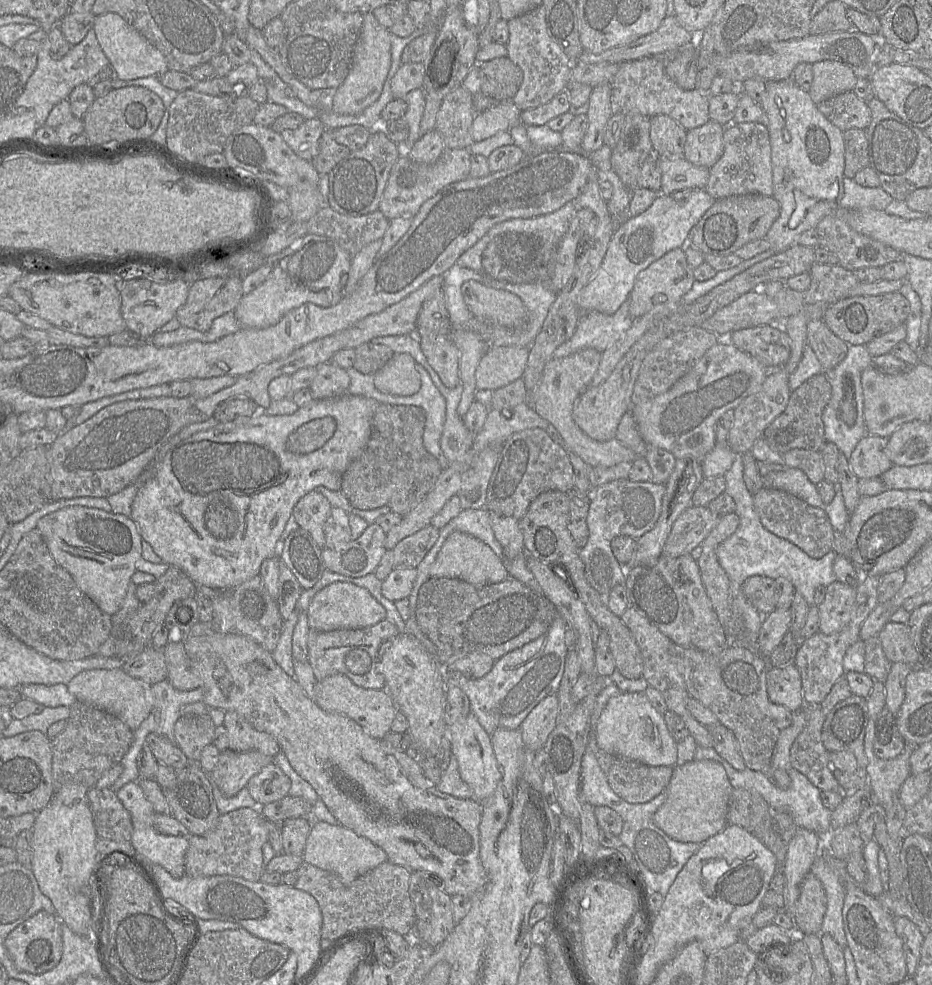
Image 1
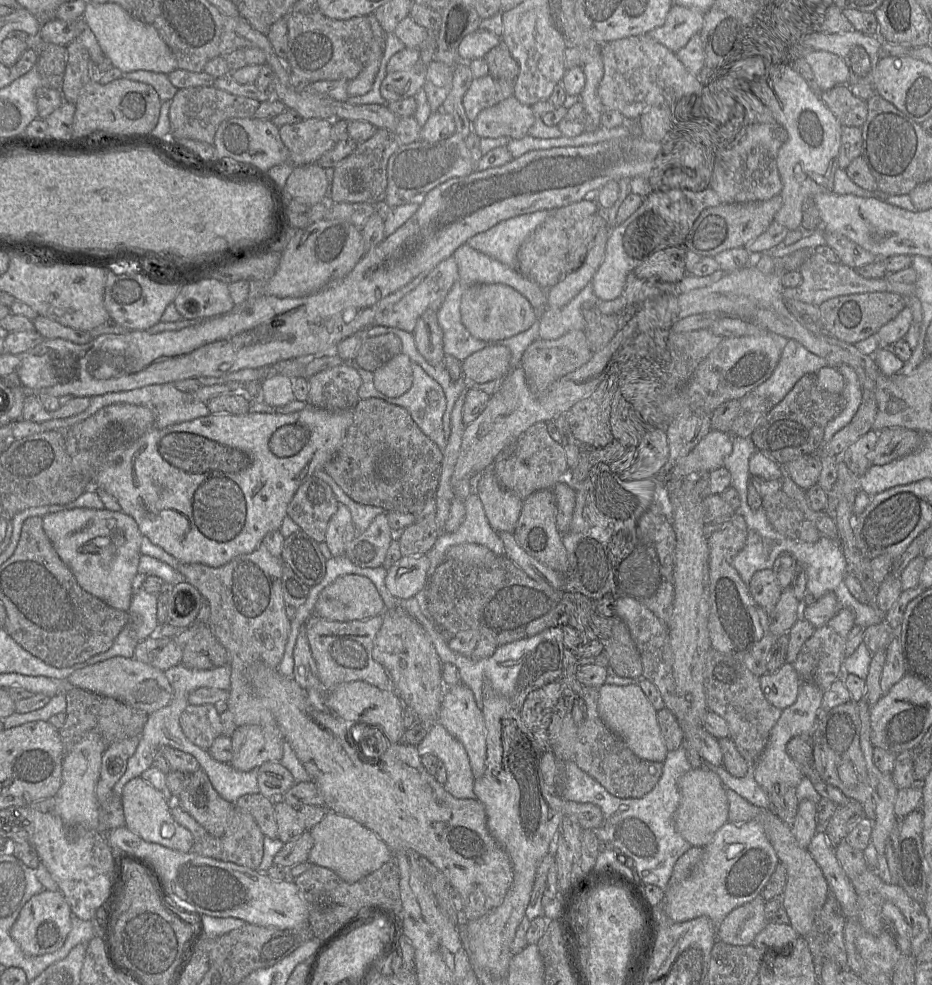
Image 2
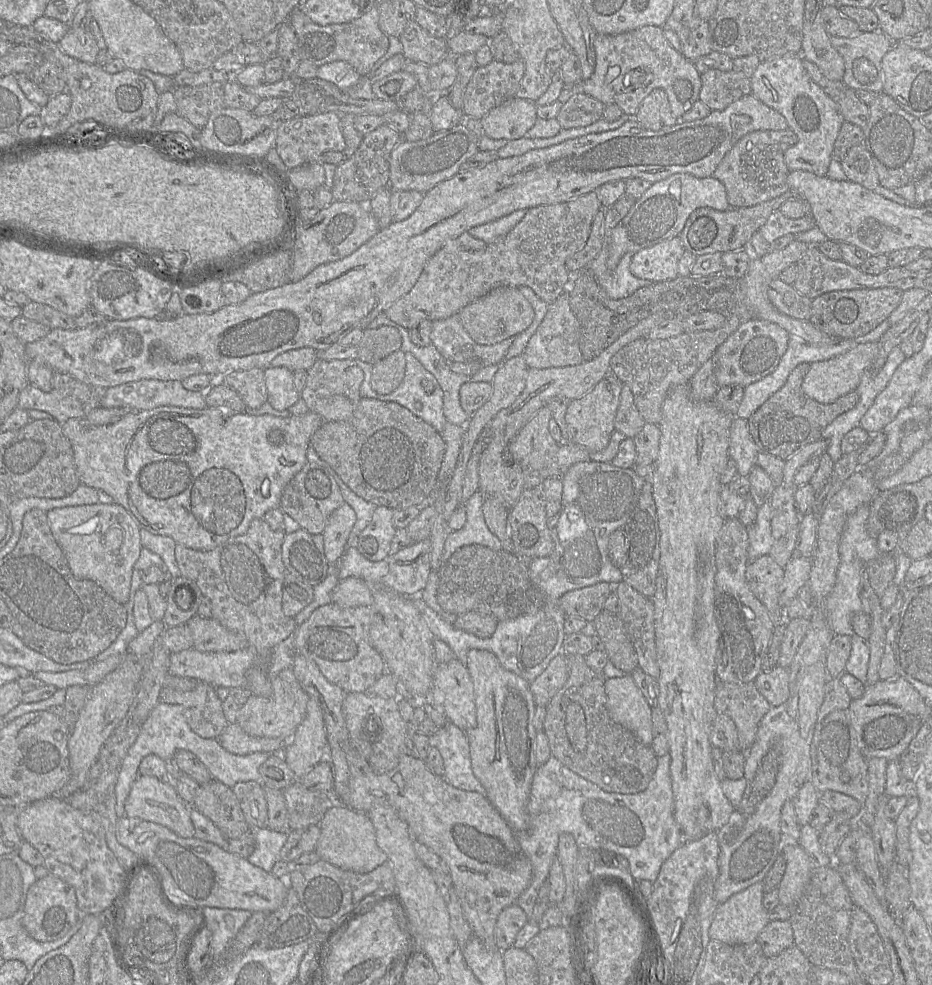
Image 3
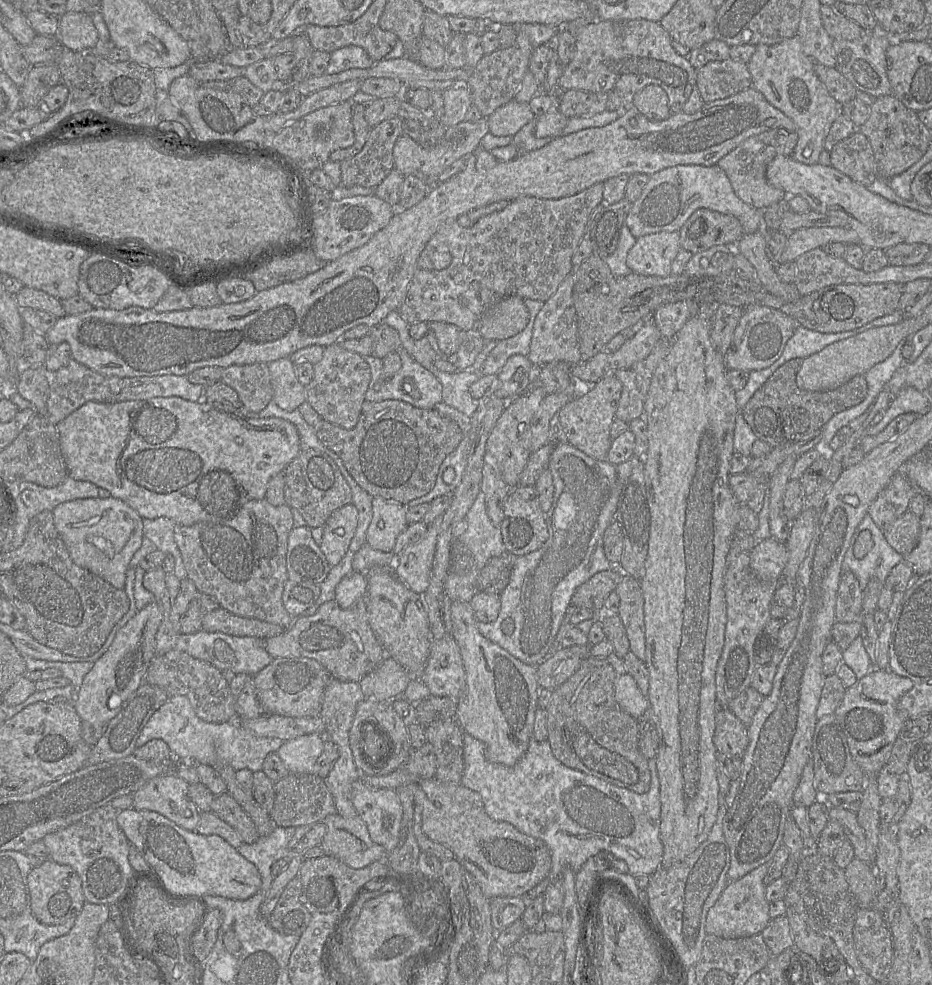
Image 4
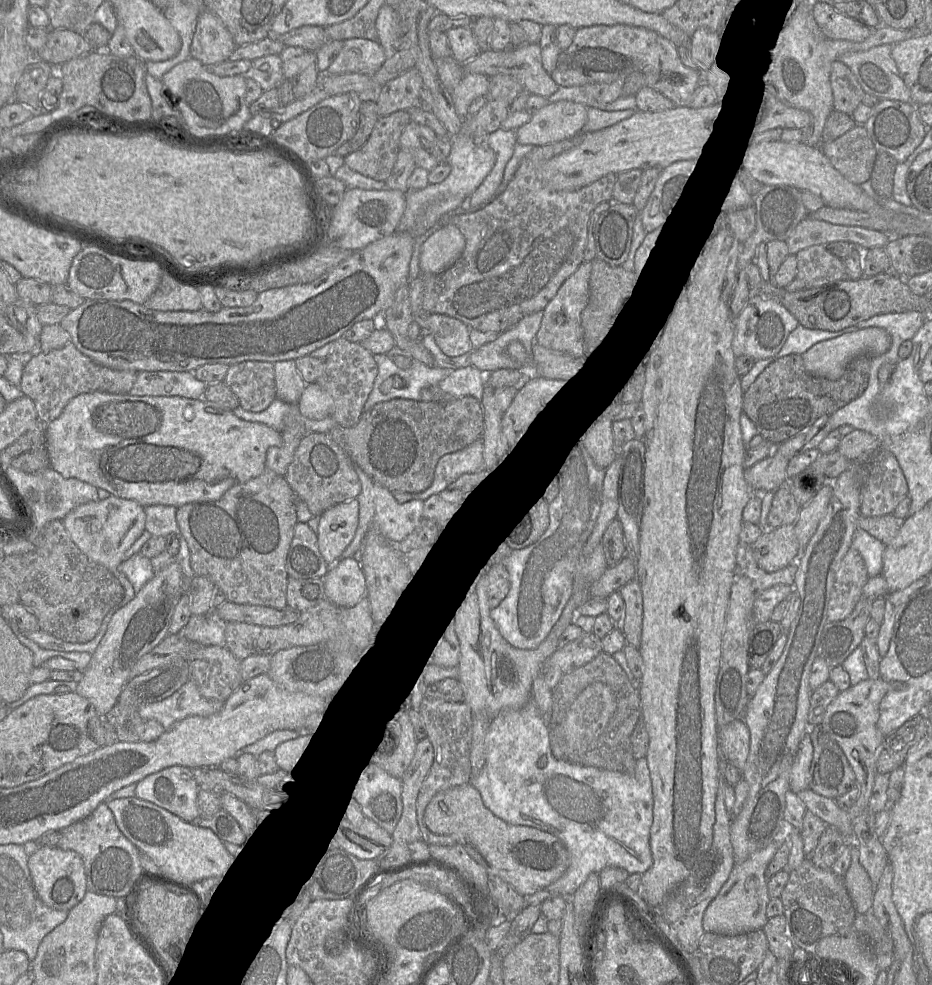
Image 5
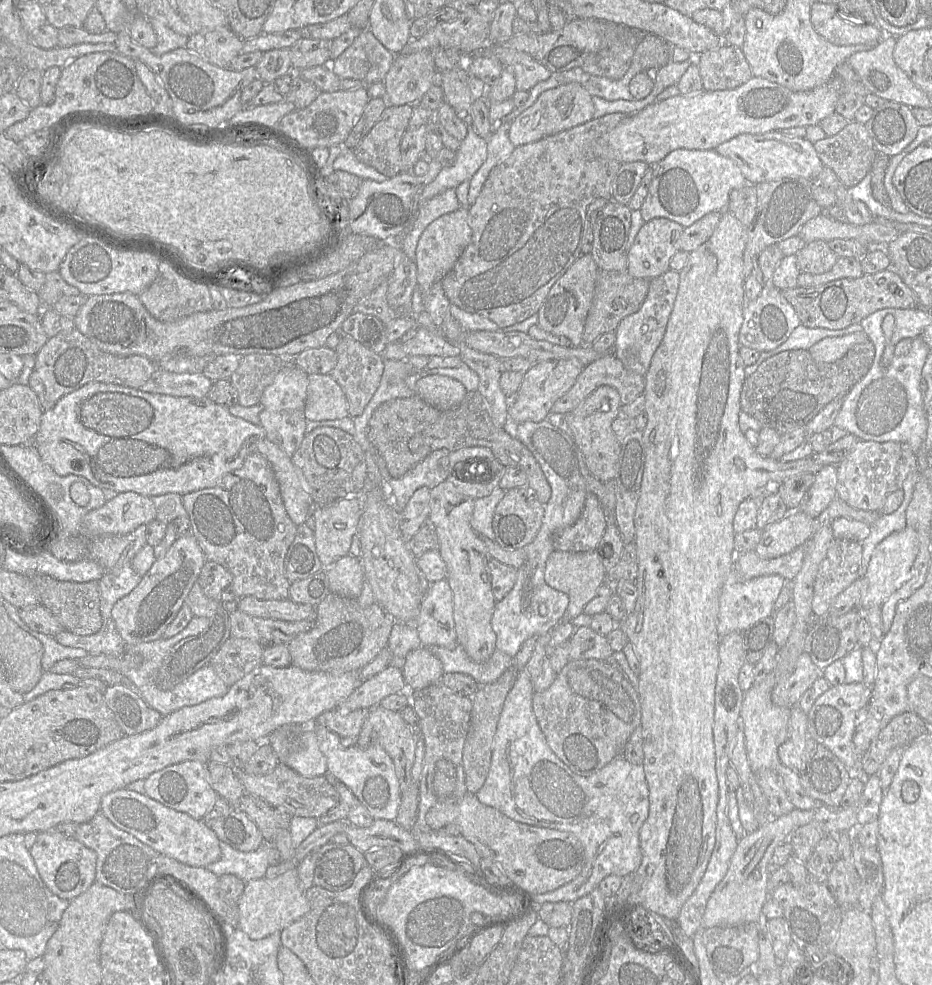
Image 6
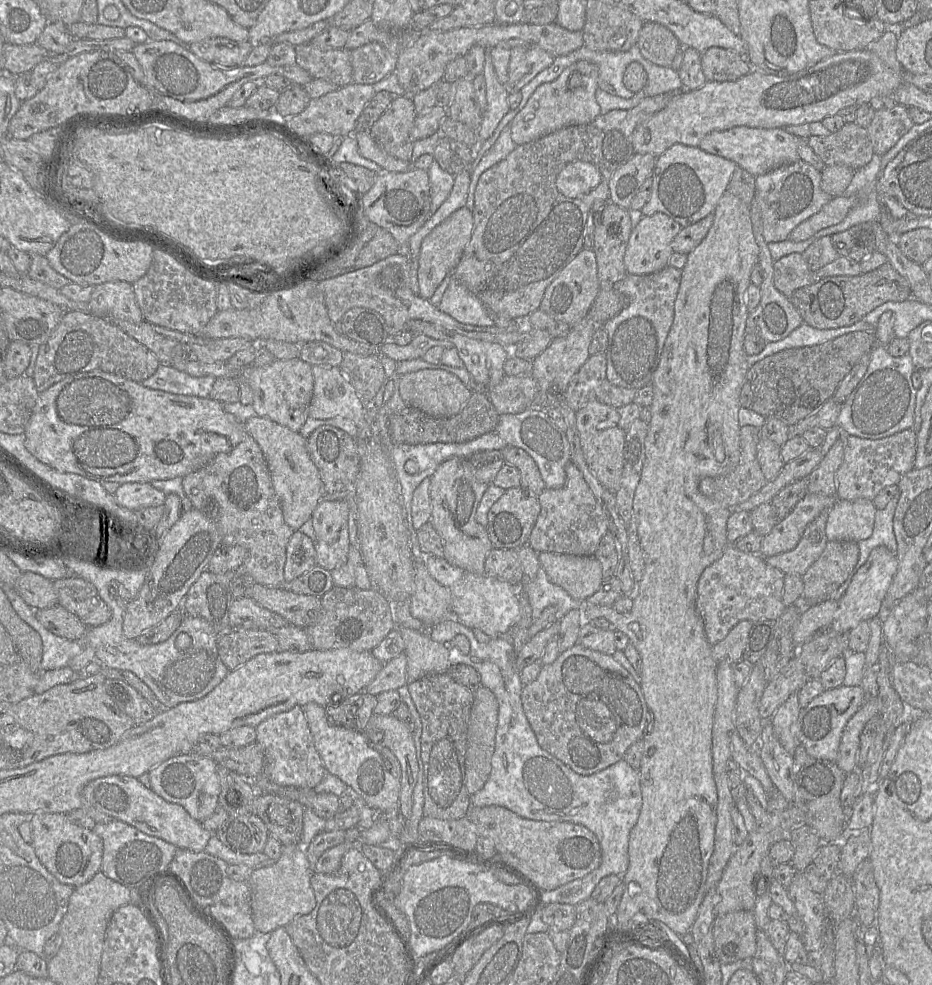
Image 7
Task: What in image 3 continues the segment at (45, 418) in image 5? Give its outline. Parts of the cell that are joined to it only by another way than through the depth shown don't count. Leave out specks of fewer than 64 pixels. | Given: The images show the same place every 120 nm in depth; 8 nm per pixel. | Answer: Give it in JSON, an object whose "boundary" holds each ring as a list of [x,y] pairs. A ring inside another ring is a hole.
{"boundary":[[[75,378],[49,392],[28,383],[19,394],[18,407],[47,412],[62,424],[71,418],[85,418],[91,410],[100,407],[106,389]]]}

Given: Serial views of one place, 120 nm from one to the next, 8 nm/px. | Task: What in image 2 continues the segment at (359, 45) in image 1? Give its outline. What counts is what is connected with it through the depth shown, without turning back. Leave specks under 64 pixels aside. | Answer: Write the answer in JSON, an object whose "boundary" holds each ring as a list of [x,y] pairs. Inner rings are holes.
{"boundary":[[[374,13],[368,15],[370,25],[375,36],[372,45],[372,51],[362,71],[356,78],[348,82],[347,93],[350,97],[361,96],[368,93],[379,71],[381,59],[383,56],[385,39],[387,33],[379,24]]]}

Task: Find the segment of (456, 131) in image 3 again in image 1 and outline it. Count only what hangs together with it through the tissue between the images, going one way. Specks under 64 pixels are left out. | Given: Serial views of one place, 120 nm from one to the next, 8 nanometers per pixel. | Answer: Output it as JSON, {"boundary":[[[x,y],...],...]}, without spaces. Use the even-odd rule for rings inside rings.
{"boundary":[[[468,149],[446,150],[432,164],[415,162],[403,152],[393,165],[382,195],[379,210],[388,219],[413,218],[424,202],[449,184],[469,178],[471,154]]]}

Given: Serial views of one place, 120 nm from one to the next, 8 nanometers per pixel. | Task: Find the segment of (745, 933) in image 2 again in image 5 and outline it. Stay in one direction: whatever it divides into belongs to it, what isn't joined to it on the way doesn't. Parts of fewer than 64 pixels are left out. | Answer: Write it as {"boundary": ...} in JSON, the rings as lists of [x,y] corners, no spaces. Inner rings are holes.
{"boundary":[[[773,841],[767,847],[751,854],[744,862],[734,865],[728,880],[704,912],[702,926],[705,932],[738,935],[765,926],[768,920],[766,908],[770,901],[765,871],[778,847],[779,844]]]}

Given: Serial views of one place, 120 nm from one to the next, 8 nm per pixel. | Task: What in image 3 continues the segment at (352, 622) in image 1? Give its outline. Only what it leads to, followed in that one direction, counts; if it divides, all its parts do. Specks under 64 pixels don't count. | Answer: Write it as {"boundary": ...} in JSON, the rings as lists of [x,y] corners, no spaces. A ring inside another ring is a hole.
{"boundary":[[[348,577],[341,580],[332,592],[331,603],[342,608],[371,607],[373,588],[363,579]]]}

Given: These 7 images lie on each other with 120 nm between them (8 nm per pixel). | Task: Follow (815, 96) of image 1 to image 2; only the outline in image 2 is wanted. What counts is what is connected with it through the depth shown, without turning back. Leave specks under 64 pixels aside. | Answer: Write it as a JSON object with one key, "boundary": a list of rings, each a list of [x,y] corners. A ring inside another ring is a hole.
{"boundary":[[[815,51],[806,56],[812,68],[819,91],[824,92],[839,85],[847,85],[849,70],[843,59],[835,54]]]}

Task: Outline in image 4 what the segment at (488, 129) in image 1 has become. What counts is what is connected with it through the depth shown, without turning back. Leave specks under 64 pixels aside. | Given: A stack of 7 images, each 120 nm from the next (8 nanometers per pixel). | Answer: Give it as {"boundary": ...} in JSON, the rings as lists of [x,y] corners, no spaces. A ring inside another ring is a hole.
{"boundary":[[[514,99],[487,117],[489,132],[495,136],[513,137],[523,126],[535,119],[528,103]]]}

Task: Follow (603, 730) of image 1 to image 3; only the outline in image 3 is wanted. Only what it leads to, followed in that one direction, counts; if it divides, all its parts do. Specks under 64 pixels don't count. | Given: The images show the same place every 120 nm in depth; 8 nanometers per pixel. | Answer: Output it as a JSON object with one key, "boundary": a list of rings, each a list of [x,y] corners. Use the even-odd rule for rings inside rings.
{"boundary":[[[633,677],[606,679],[607,710],[616,723],[631,731],[644,745],[651,746],[652,708],[636,686]]]}

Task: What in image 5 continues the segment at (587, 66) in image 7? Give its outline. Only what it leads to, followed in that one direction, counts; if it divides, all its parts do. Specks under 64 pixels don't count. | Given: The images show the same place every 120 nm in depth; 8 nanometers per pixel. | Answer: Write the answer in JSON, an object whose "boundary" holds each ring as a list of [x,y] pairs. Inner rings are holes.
{"boundary":[[[560,100],[549,102],[531,115],[531,119],[515,130],[516,140],[523,145],[546,145],[579,135],[587,121],[587,107],[581,103]]]}

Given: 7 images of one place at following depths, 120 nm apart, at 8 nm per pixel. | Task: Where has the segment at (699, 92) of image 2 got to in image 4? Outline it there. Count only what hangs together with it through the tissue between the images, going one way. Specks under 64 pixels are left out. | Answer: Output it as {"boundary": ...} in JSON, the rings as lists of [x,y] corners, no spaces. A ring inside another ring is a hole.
{"boundary":[[[646,19],[635,20],[596,20],[585,26],[576,36],[576,49],[571,62],[563,68],[558,86],[565,91],[584,90],[588,92],[604,92],[616,90],[628,110],[635,95],[647,85],[659,85],[668,95],[672,112],[680,113],[696,86],[696,69],[690,64],[688,57],[679,55],[671,44],[672,38],[659,22]]]}

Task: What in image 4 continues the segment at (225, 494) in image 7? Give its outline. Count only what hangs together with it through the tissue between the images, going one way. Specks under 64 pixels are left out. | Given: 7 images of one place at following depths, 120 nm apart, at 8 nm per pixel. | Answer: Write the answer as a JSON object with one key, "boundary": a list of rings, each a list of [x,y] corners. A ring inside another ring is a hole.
{"boundary":[[[265,498],[261,500],[250,500],[245,503],[240,511],[232,519],[220,522],[198,522],[191,526],[183,526],[175,523],[174,526],[174,538],[177,547],[182,556],[182,561],[187,573],[187,577],[195,584],[197,590],[201,594],[208,594],[214,596],[221,608],[235,614],[237,616],[258,619],[264,622],[272,623],[281,626],[283,629],[287,630],[293,624],[295,618],[290,615],[282,602],[282,594],[284,590],[285,582],[288,579],[288,572],[286,568],[286,553],[288,546],[288,537],[291,530],[294,528],[294,518],[292,508],[287,504],[282,504],[280,506],[274,506],[270,504]]]}

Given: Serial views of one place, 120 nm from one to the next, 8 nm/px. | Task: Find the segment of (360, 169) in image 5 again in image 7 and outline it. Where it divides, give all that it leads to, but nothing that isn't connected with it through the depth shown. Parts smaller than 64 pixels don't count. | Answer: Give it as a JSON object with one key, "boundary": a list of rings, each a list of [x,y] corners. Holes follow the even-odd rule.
{"boundary":[[[394,97],[389,107],[370,128],[370,135],[387,154],[411,162],[414,142],[410,138],[410,131],[416,117],[412,97]]]}

